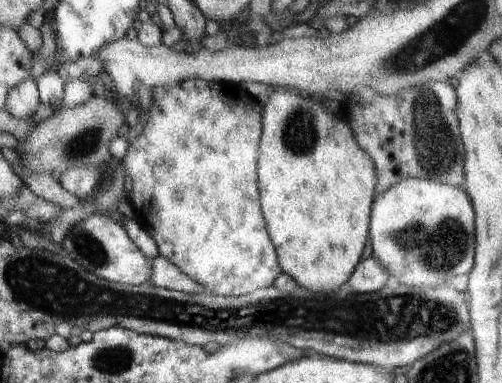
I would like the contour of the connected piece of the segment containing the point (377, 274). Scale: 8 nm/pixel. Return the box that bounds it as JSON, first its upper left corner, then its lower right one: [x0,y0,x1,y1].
[347,256,391,293]

